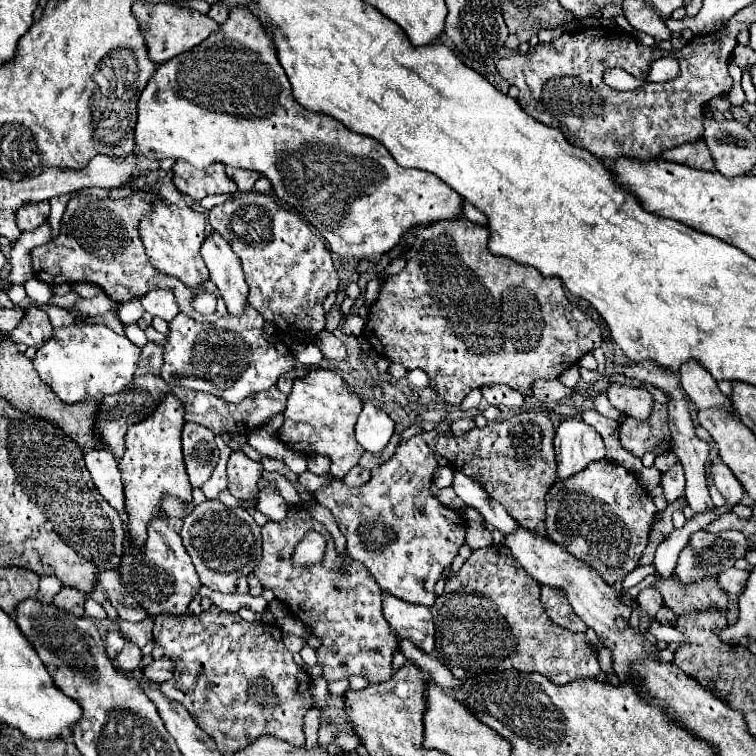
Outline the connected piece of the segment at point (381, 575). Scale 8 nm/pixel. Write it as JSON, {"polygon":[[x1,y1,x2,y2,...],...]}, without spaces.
{"polygon":[[422,435,402,441,394,455,372,469,372,479,362,487,350,489,340,479,314,491,314,499,328,507,346,537,346,551,354,561,366,565,382,591,394,597,430,607,434,585,442,569,452,563,464,545,466,519,442,505,430,491,432,473,438,467,432,449]]}

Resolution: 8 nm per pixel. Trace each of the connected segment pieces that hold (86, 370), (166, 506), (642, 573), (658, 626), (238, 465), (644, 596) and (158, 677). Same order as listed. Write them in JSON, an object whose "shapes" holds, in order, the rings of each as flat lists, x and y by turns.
{"shapes":[[[76,319,70,327,54,329,52,337,36,351,34,369,64,403,76,403,84,397,100,401,106,395,118,393,134,379,138,357,140,347,126,335,118,335,106,325,86,325,82,319]],[[164,497,164,501,160,503,160,511,166,519,182,521,192,511,192,505,184,503,184,501,176,501,176,497]],[[650,565,650,567,636,567,626,579,624,579,624,583,622,583,622,591,628,591,630,587,634,587,634,585,638,585,644,577,648,577,648,575,652,575,654,573,654,567]],[[654,619,648,627,648,633,657,641,666,641,667,643,683,643,685,642,681,632,672,626,663,625,658,620]],[[232,451,228,459,228,491,240,501,252,501,256,507,258,501,258,481,262,477,262,463,252,461,242,451]],[[656,583,650,585,648,589,640,591,640,595,638,595,638,603,644,607,646,613,652,613,652,615,656,615,656,613,664,607,664,601,662,601,660,591,656,589]],[[162,657,162,659,154,659,150,665,146,665,142,673,146,679,152,679,156,683,164,683,166,679,172,677,172,671,174,671,174,661,168,657]]]}

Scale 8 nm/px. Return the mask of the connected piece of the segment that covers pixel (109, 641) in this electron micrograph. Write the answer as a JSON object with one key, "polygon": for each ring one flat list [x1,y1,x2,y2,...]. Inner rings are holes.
{"polygon":[[118,631,108,633,106,637,106,653,110,659,114,659,114,653,118,653,118,647,124,647,124,637]]}

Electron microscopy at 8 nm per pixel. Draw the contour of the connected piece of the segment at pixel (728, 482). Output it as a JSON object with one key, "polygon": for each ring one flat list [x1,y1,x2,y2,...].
{"polygon":[[720,459,712,461,712,473,710,475,712,475,716,489,728,501,728,509,732,509,744,497,744,489,740,485,740,481,732,475,732,471]]}

